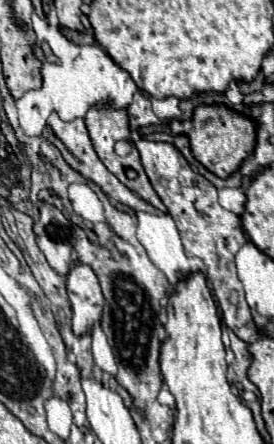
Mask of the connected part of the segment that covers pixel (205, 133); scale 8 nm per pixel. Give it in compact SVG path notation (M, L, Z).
M225 105L197 107L191 123L193 123L193 127L189 131L191 153L203 167L207 167L217 177L227 179L251 155L251 145L255 145L255 123L249 121L247 117L227 109Z

